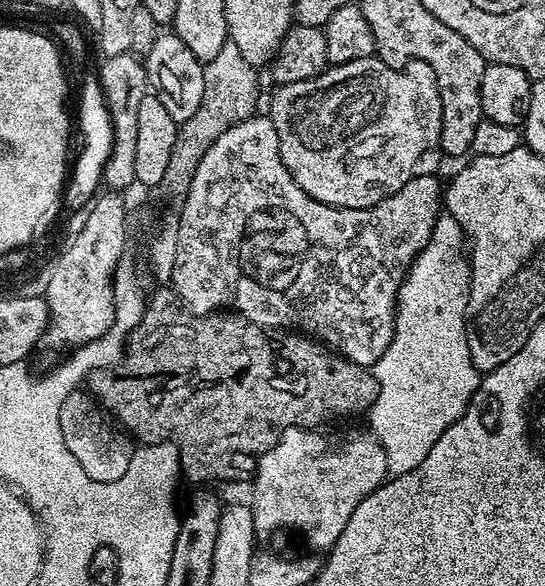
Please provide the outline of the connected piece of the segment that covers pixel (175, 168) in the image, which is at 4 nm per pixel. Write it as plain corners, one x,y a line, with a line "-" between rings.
227,42
212,61
204,65
204,101
200,101
200,109
188,117
188,121
180,124
176,145
172,145
172,161
168,161
167,180
185,180
194,174
196,165
200,165
200,157
233,123
249,119
259,110
258,107
258,75
259,72
244,56
236,45

